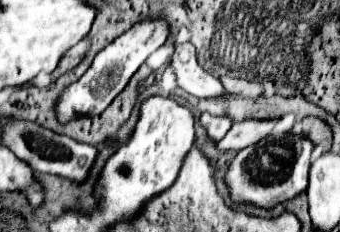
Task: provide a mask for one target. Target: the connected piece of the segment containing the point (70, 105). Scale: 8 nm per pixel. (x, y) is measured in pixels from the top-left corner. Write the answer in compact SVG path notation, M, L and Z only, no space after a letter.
M166 17L140 19L138 23L134 23L124 35L120 35L108 47L104 47L94 57L90 69L60 95L60 99L56 103L58 119L62 123L66 123L78 115L86 115L86 117L100 115L112 103L112 99L126 87L130 77L148 59L148 55L152 55L160 45L164 45L168 35L170 35L170 23Z

